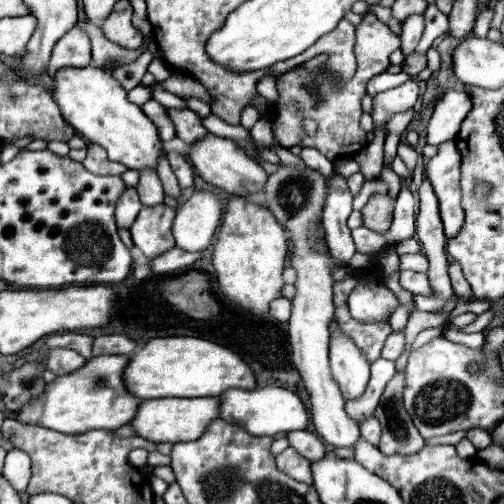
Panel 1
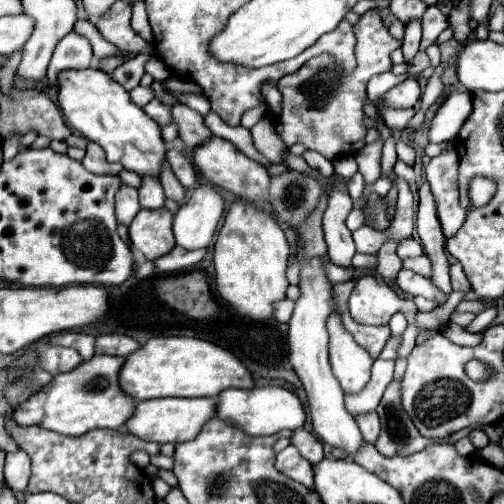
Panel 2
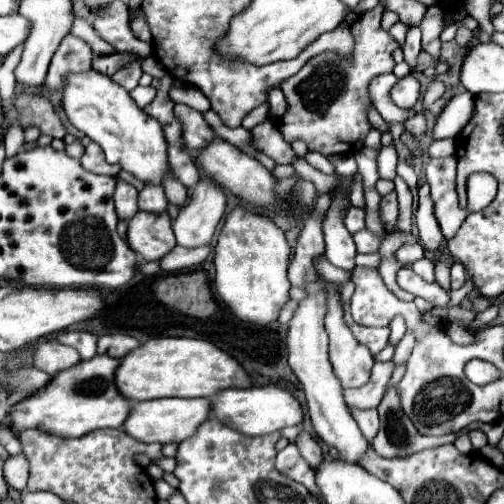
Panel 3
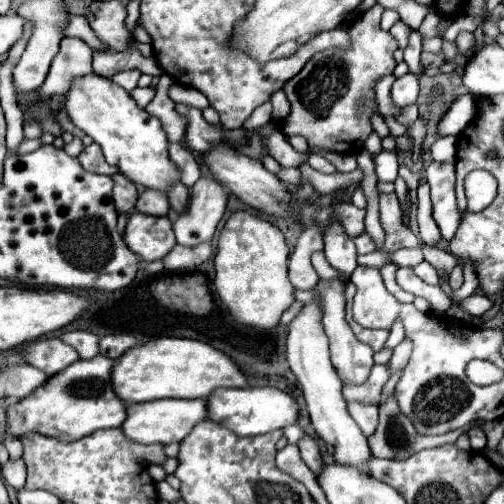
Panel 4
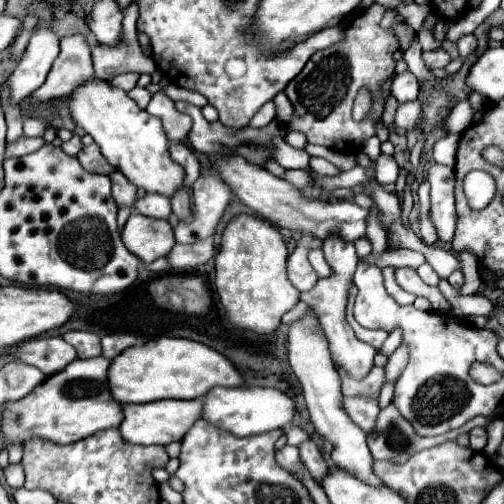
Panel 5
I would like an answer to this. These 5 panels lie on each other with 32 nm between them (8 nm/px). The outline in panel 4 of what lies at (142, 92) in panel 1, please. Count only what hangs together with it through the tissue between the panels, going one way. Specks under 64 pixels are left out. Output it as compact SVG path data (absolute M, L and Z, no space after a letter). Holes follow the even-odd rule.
M134 88L134 90L130 92L130 96L136 100L136 104L138 104L140 108L146 108L148 102L154 98L154 90L152 90L152 88Z

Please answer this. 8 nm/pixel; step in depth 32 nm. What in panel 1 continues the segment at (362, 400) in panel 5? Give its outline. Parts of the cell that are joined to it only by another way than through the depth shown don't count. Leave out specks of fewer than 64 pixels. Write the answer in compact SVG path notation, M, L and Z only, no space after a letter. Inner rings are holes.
M370 416L368 420L360 422L360 432L362 432L364 440L368 440L370 444L376 446L380 440L380 422L374 416Z

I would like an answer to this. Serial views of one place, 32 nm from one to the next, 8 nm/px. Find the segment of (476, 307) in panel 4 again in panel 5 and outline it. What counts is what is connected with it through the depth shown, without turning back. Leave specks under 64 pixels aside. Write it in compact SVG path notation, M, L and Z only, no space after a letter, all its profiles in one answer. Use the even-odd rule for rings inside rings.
M441 279L439 289L449 301L455 316L466 317L482 315L489 318L494 316L494 305L484 295L479 293L461 296L458 289L454 289L446 279Z

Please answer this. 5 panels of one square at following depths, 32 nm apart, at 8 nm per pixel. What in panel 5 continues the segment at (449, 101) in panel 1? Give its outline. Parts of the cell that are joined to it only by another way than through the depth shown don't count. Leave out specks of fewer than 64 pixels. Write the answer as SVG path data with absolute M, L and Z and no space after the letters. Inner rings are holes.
M464 100L452 108L448 120L444 122L444 128L452 134L460 134L472 122L472 116L474 116L474 110L470 108L468 100Z

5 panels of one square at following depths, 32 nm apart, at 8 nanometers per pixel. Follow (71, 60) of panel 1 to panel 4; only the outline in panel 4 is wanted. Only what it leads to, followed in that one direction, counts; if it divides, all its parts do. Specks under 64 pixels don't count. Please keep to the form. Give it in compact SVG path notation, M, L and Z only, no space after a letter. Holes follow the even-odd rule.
M62 38L60 52L54 58L46 82L40 86L38 100L68 94L74 78L92 74L92 48L82 38Z

